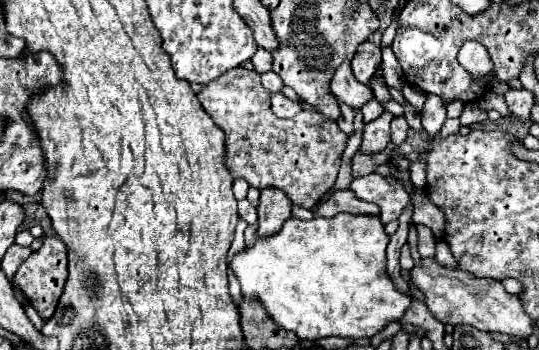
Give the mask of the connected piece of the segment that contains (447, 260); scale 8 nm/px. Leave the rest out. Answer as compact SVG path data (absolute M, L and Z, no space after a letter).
M439 240L439 242L437 242L437 256L435 256L435 260L439 260L439 264L441 264L441 266L459 268L459 264L457 264L455 256L451 254L451 250L449 250L449 246L447 246L447 242L445 242L445 240Z

